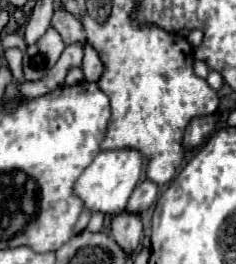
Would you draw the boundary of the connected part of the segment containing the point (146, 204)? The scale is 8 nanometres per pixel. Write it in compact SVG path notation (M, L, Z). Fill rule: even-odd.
M145 179L141 185L135 187L133 195L129 197L129 203L125 207L127 213L143 213L145 209L149 209L153 203L157 201L157 185L149 179Z

